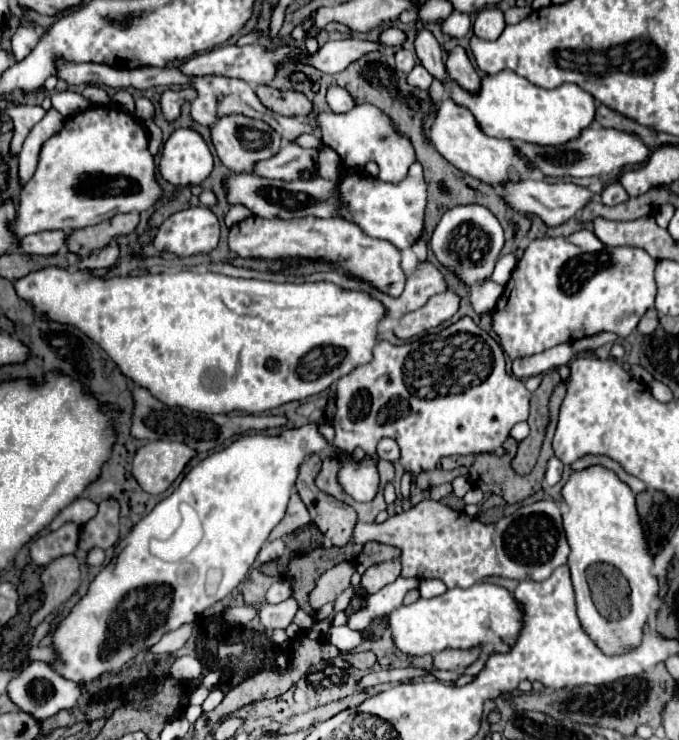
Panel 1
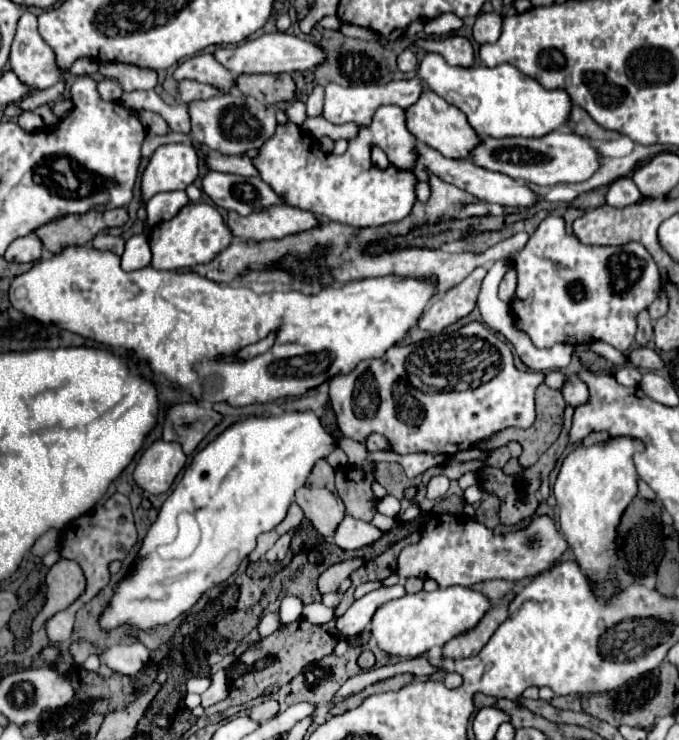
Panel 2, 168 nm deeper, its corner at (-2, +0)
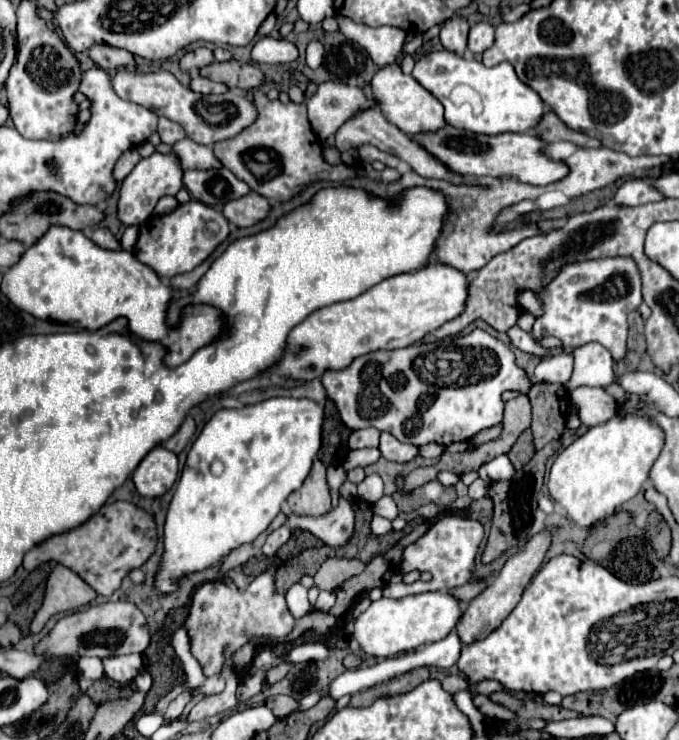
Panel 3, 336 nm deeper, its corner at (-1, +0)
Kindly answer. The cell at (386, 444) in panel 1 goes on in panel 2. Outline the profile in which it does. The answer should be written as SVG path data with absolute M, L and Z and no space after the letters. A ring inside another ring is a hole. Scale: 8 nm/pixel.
M370 433L368 435L368 439L366 439L366 447L370 449L370 451L378 451L378 449L384 449L388 445L388 441L384 439L384 435L380 435L380 433Z

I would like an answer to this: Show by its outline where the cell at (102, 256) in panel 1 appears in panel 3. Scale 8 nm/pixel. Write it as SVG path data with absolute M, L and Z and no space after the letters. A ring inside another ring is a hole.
M97 227L95 231L93 231L93 237L91 237L99 247L103 247L103 249L121 249L121 243L111 235L111 231L109 229L105 229L105 227Z

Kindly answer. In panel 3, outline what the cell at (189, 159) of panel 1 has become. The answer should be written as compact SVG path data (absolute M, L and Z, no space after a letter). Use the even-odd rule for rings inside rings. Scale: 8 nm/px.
M153 153L147 159L141 159L135 169L123 179L121 191L119 191L119 219L125 225L139 225L143 223L151 213L159 197L165 195L177 195L177 191L183 187L183 167L179 163L179 157L173 153Z

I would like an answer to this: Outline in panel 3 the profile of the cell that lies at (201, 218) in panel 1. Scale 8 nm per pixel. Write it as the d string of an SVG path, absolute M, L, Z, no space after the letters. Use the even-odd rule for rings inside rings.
M191 199L185 205L179 205L165 217L151 215L145 223L139 225L139 239L135 245L135 257L149 265L161 279L171 279L173 275L193 271L201 265L225 239L229 237L227 219L213 207ZM207 221L217 223L217 233L207 233Z

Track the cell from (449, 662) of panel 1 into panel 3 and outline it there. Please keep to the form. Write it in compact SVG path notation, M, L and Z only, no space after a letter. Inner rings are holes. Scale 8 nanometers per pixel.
M543 529L543 531L537 533L537 535L533 535L533 537L527 541L527 545L525 545L519 553L515 553L513 557L507 559L505 567L503 567L501 573L491 581L491 585L489 585L481 595L477 595L477 597L469 603L469 607L465 609L465 613L463 613L463 617L461 617L459 625L457 625L457 635L459 635L459 639L461 639L463 645L475 643L475 641L487 637L491 631L495 631L495 629L503 623L503 619L507 619L507 615L509 615L509 613L515 609L515 605L519 603L519 599L521 599L521 595L523 595L527 583L531 581L531 577L533 577L533 575L537 573L537 569L541 567L541 563L543 563L543 559L545 559L545 553L547 553L547 549L549 549L549 543L551 543L551 533L549 533L547 529Z

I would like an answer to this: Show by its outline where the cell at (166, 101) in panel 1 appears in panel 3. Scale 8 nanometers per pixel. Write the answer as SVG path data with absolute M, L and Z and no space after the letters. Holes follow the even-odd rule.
M195 75L191 79L189 89L195 91L195 93L203 93L203 95L207 95L207 93L225 93L227 91L227 87L223 83L215 83L215 81L211 81L207 77L201 77L201 75Z

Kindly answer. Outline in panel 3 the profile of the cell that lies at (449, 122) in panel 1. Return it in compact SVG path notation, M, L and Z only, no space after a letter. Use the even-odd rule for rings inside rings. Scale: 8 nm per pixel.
M387 65L377 71L371 81L373 97L385 113L387 121L397 125L403 133L415 135L415 131L439 131L439 127L447 127L443 119L443 105L435 95L431 95L425 87L421 87L411 75L405 75L399 65Z

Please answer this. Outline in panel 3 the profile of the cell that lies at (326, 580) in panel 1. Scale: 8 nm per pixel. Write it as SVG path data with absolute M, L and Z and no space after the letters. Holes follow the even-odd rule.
M327 559L321 569L317 571L315 585L319 589L337 589L341 583L345 583L347 579L359 575L365 569L365 563L359 559Z

